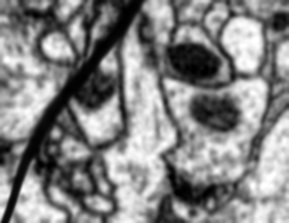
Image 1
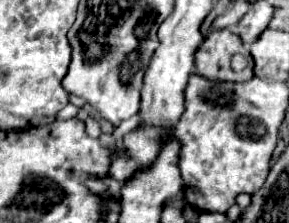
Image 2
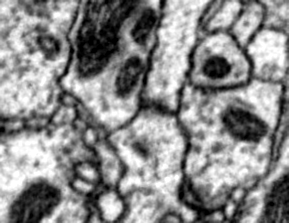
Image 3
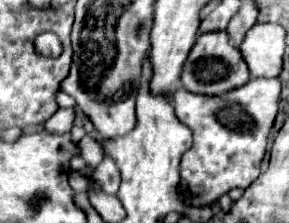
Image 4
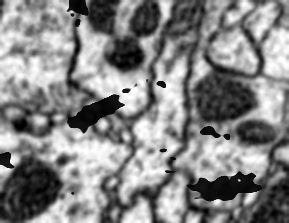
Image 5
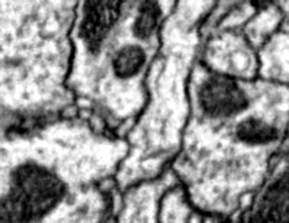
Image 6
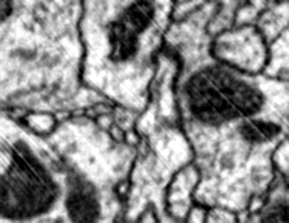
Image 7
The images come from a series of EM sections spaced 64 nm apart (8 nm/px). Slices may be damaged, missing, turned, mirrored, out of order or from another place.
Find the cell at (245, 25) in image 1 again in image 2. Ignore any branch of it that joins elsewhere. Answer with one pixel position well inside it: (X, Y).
(273, 51)

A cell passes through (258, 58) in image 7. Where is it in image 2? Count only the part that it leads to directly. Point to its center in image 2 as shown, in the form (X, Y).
(222, 56)

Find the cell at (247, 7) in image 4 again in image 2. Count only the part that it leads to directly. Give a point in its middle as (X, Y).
(250, 28)

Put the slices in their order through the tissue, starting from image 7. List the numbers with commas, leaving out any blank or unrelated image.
7, 5, 6, 2, 3, 4, 1

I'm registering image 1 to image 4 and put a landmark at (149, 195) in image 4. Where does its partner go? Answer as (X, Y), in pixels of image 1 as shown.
(141, 190)

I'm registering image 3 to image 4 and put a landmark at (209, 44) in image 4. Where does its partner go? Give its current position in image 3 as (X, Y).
(209, 45)

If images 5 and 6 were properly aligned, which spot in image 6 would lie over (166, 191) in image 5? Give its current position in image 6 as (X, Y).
(170, 192)

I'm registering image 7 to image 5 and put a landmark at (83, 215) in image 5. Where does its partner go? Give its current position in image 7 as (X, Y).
(89, 221)

